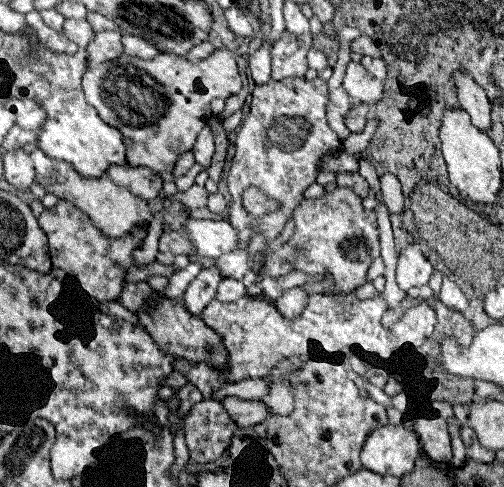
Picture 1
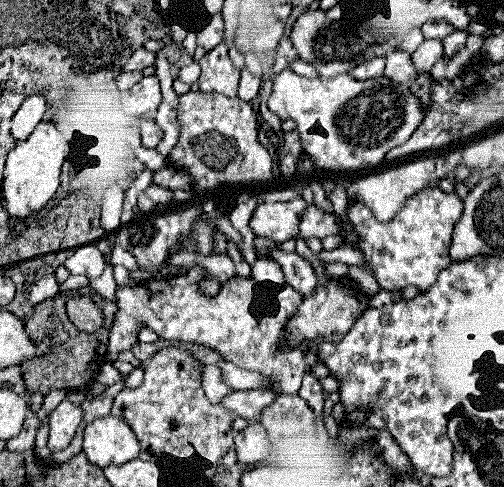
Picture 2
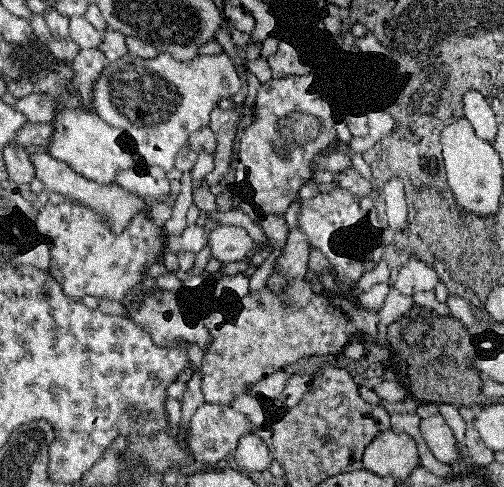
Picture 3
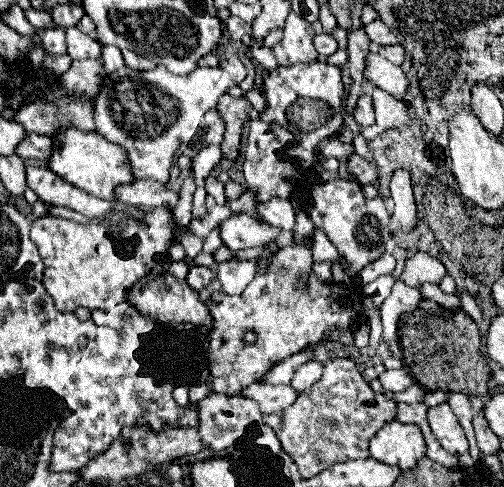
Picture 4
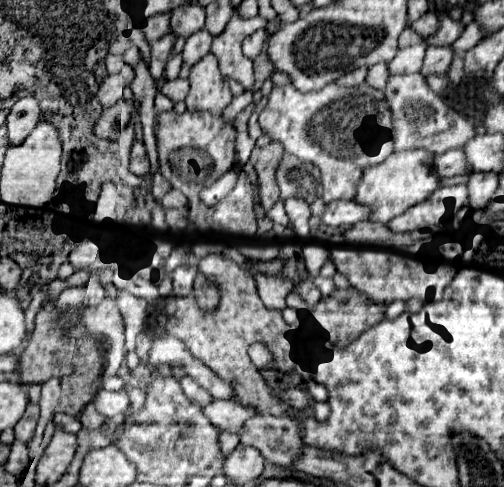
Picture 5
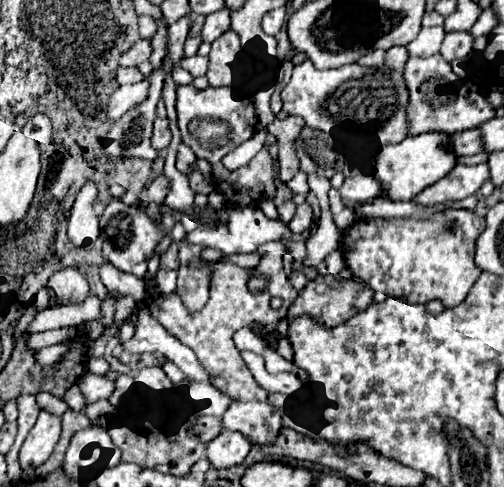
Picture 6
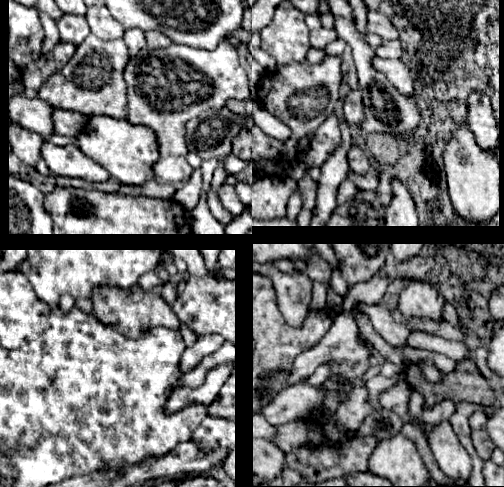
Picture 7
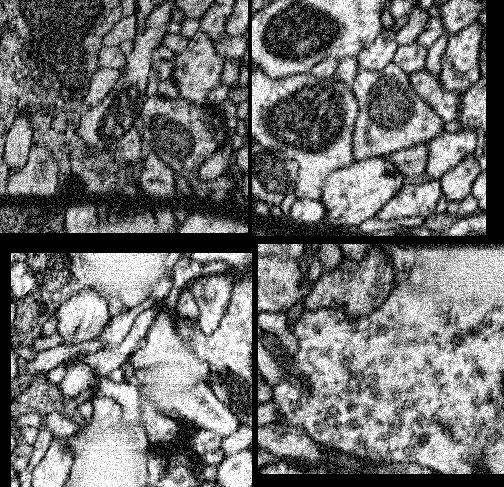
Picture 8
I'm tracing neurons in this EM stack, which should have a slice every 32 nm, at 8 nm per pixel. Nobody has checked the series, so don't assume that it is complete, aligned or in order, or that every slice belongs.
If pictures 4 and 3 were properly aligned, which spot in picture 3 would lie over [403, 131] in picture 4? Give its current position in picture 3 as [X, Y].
[397, 144]

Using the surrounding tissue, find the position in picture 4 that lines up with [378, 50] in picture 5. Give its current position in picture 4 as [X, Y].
[114, 36]

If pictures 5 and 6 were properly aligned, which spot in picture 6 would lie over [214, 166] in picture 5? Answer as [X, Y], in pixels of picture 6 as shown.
[236, 134]

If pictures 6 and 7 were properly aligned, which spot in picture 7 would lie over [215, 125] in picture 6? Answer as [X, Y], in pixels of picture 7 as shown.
[299, 98]

